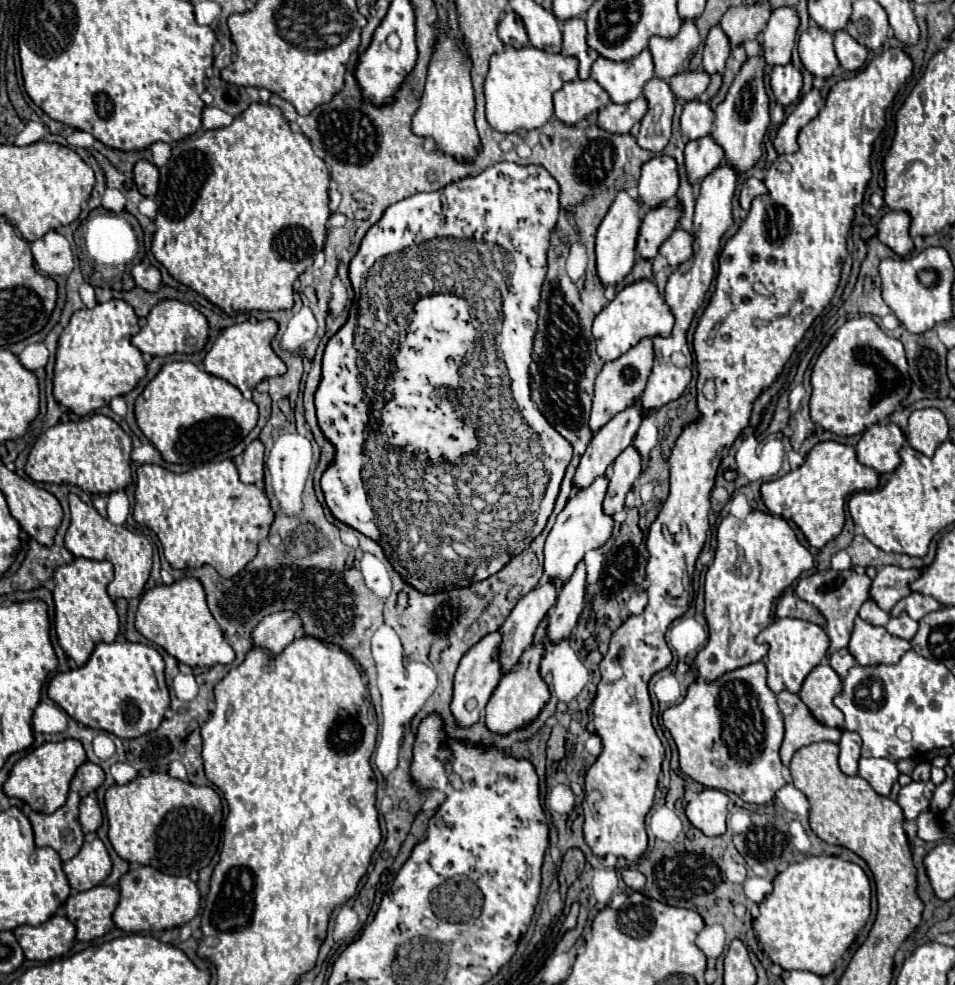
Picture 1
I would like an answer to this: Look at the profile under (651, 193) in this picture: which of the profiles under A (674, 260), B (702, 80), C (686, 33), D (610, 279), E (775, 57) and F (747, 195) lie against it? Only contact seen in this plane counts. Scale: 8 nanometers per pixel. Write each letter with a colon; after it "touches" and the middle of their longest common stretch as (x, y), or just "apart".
A: apart
B: apart
C: apart
D: touches (640, 205)
E: apart
F: apart

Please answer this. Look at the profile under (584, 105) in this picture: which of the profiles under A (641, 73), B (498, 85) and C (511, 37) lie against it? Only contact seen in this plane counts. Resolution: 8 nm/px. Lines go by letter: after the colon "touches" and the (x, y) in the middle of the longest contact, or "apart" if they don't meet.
A: touches (601, 88)
B: touches (559, 90)
C: apart

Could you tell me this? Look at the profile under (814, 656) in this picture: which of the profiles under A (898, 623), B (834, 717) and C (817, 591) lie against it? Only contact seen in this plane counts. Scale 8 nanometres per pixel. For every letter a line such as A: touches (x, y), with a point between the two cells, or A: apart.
A: apart
B: touches (808, 674)
C: touches (829, 641)

